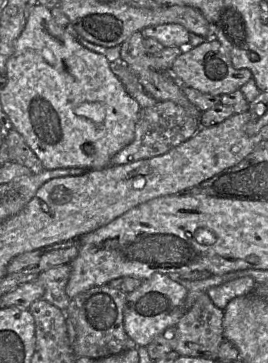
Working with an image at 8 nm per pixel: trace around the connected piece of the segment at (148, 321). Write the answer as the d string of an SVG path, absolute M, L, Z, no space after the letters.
M155 273L126 295L124 328L137 346L146 347L156 337L171 331L185 312L186 288L168 274Z

